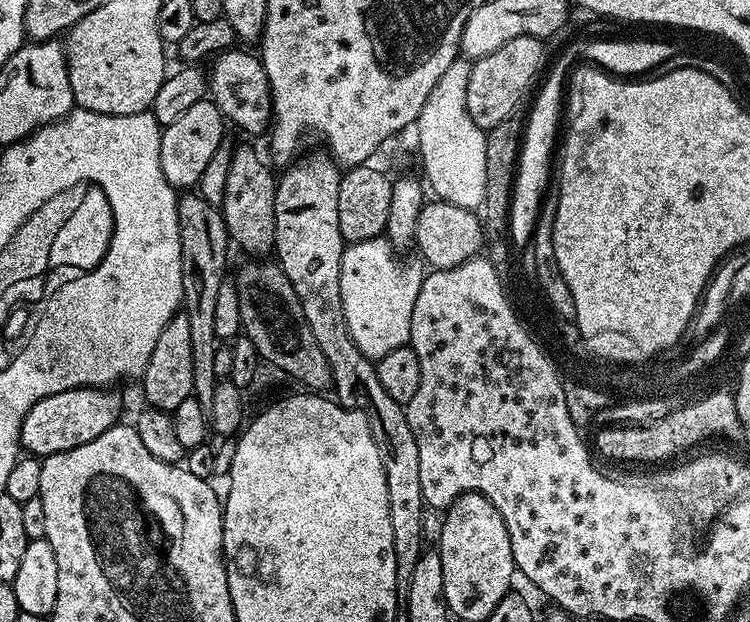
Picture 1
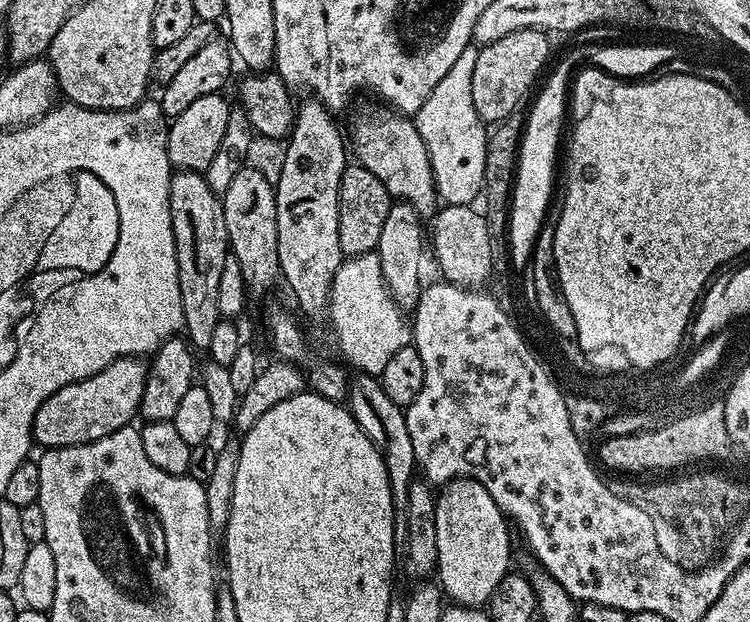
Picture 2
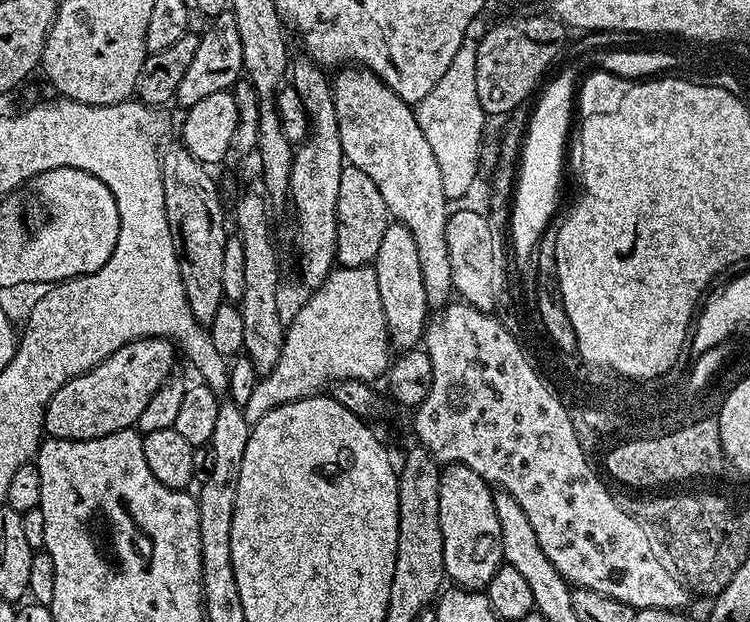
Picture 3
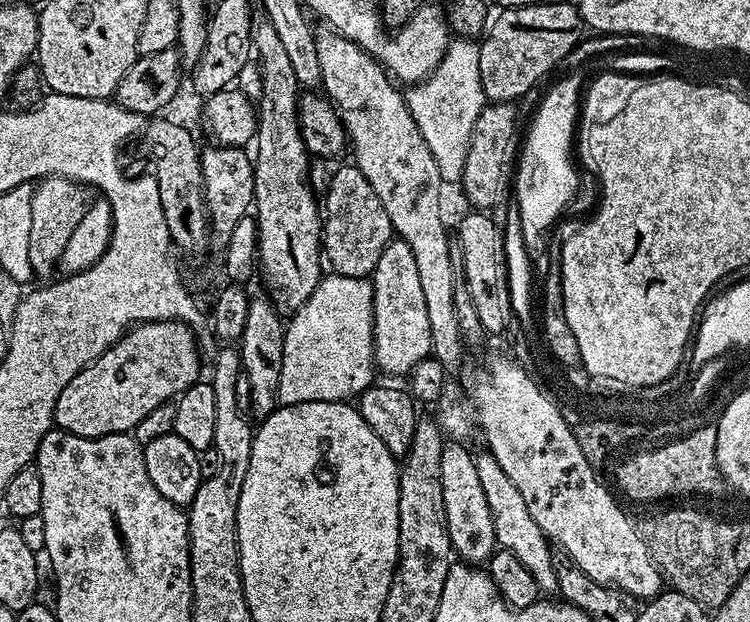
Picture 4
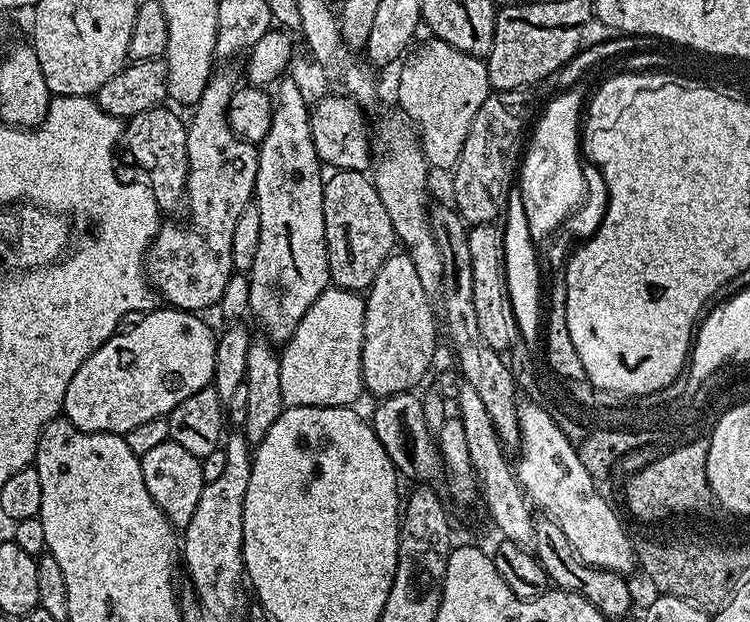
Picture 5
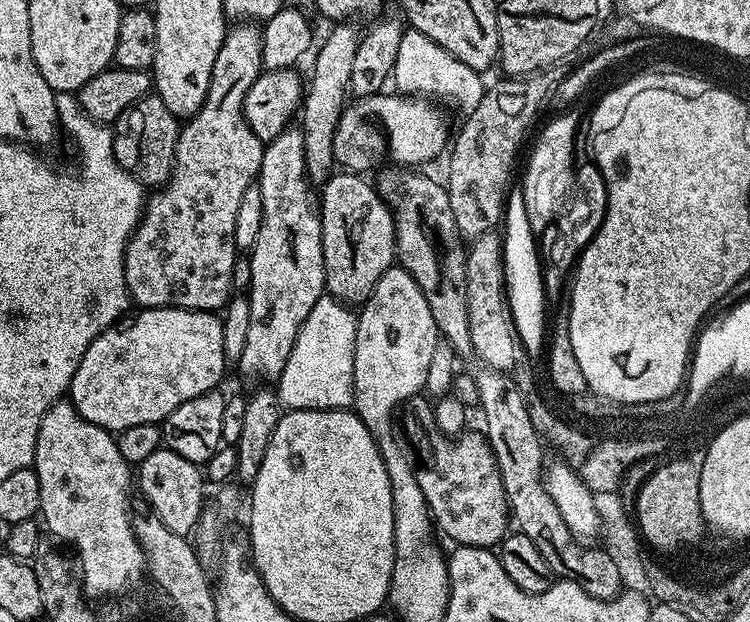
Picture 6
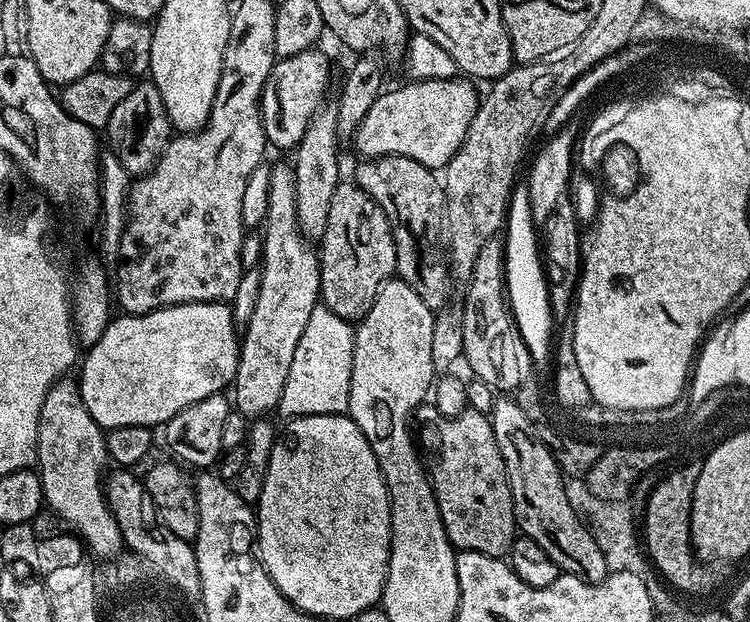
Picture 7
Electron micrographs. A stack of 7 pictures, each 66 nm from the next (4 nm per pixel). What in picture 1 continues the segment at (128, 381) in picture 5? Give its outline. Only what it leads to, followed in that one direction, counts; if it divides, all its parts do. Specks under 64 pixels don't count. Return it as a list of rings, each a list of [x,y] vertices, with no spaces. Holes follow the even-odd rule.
[[[75,388],[74,390],[62,390],[62,394],[50,394],[34,406],[26,414],[20,431],[20,447],[25,453],[37,458],[43,458],[50,454],[62,454],[62,450],[74,450],[74,446],[86,446],[86,442],[94,442],[98,434],[106,434],[121,419],[120,400],[111,396],[108,388]]]

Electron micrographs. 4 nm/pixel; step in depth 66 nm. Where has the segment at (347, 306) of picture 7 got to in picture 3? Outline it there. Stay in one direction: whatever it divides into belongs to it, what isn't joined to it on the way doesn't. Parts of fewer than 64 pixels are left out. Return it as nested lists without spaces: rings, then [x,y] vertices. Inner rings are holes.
[[[351,166],[342,170],[342,182],[338,182],[338,210],[336,211],[336,264],[342,268],[363,268],[371,265],[378,254],[378,246],[382,246],[382,234],[386,234],[390,223],[390,215],[382,200],[379,189],[373,179]]]

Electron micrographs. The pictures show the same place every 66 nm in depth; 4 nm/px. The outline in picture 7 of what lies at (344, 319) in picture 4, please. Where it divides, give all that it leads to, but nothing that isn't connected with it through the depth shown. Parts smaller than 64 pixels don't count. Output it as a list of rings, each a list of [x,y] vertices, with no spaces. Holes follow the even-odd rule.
[[[316,307],[310,314],[310,322],[306,322],[306,330],[302,330],[302,338],[298,338],[298,350],[294,350],[294,362],[290,362],[290,374],[286,374],[279,411],[284,411],[288,418],[347,413],[355,341],[349,321],[338,318],[334,310]]]

